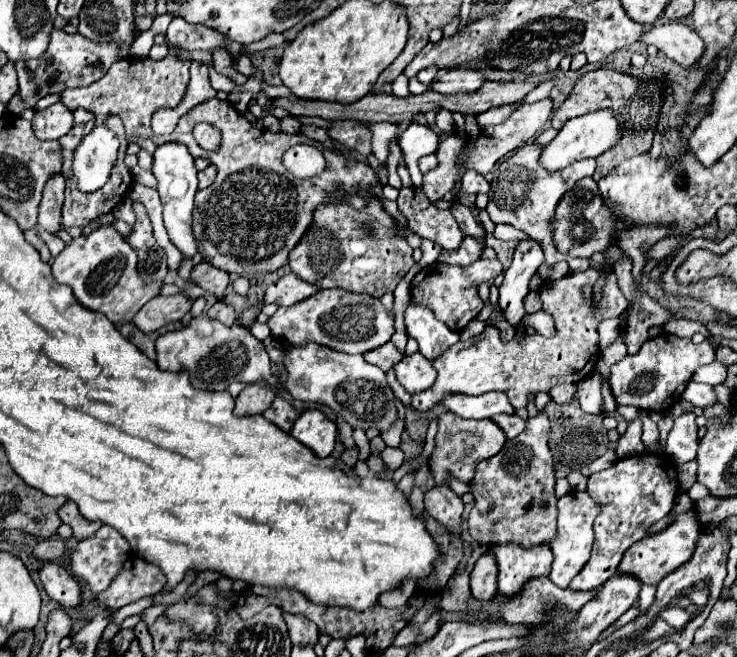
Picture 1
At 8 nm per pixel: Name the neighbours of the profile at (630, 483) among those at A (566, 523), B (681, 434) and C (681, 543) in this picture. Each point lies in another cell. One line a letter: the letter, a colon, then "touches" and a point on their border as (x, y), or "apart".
A: touches (594, 535)
B: touches (669, 459)
C: touches (628, 548)

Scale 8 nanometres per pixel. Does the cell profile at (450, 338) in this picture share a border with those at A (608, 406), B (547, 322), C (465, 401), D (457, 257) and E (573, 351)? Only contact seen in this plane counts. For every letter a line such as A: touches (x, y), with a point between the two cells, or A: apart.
A: apart
B: apart
C: apart
D: apart
E: touches (445, 350)

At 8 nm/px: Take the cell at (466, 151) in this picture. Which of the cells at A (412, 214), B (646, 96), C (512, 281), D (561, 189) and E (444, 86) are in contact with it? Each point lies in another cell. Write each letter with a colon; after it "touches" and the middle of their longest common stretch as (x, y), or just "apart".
A: touches (426, 195)
B: touches (550, 116)
C: apart
D: touches (525, 143)
E: apart

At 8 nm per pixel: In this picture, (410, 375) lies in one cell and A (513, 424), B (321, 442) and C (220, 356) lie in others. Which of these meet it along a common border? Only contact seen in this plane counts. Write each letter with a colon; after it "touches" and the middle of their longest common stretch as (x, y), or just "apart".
A: apart
B: apart
C: apart

